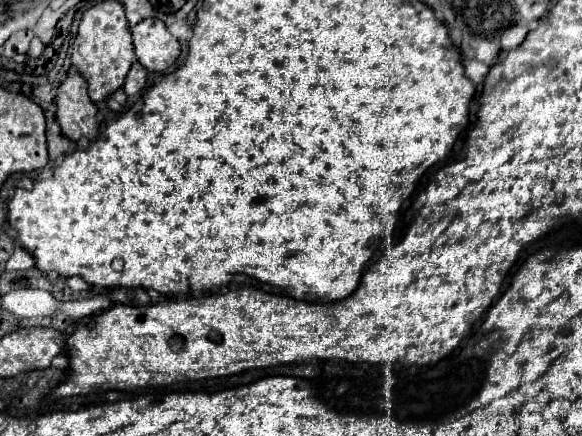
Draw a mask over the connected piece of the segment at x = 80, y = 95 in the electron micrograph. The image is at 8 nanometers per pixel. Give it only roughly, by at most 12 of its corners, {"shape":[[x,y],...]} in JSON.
{"shape":[[81,73],[57,89],[55,117],[65,137],[97,135],[97,107]]}

